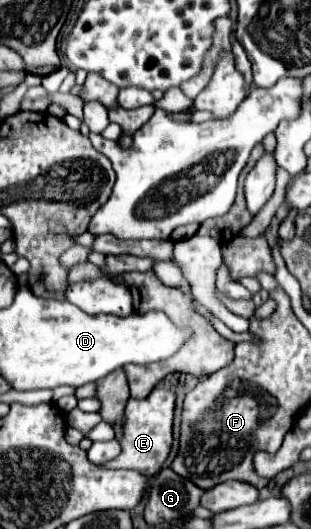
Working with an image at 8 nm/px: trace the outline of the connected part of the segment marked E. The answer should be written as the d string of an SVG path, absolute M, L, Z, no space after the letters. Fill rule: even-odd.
M154 387L152 393L146 399L128 399L126 405L126 417L122 423L122 453L112 459L106 461L100 467L108 467L114 469L114 465L118 469L136 469L140 473L146 473L150 477L154 477L164 461L168 459L170 447L172 447L172 423L174 423L174 407L176 407L176 391L174 389L164 389L164 387Z

